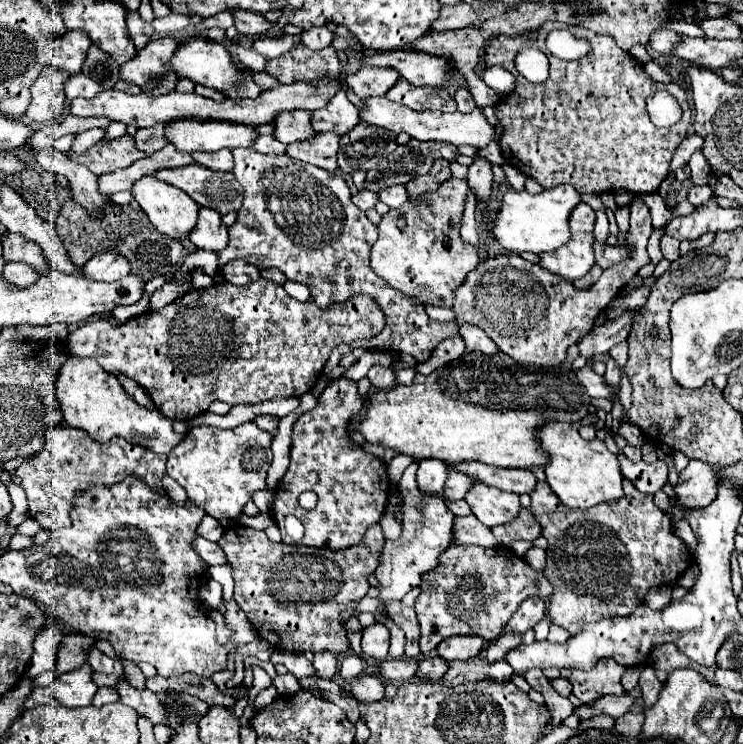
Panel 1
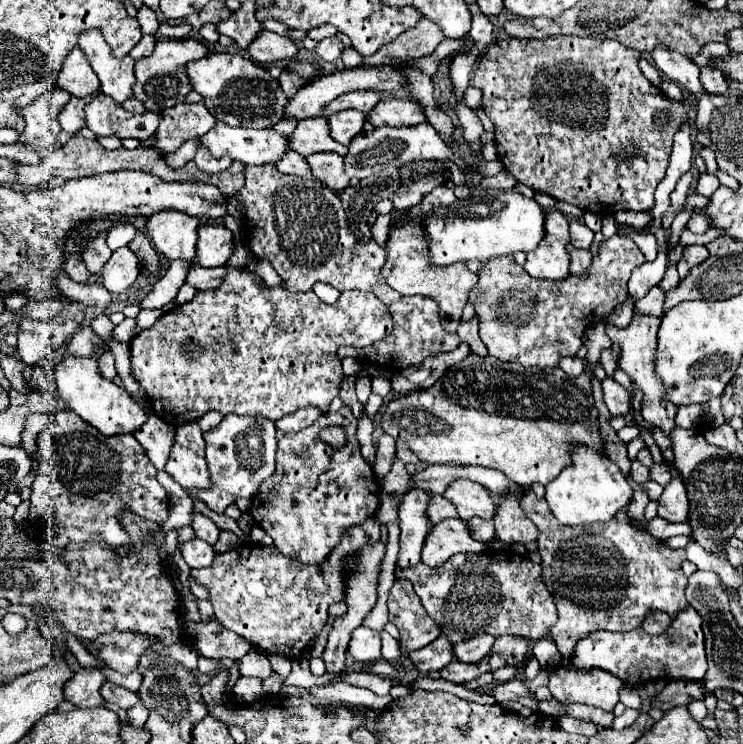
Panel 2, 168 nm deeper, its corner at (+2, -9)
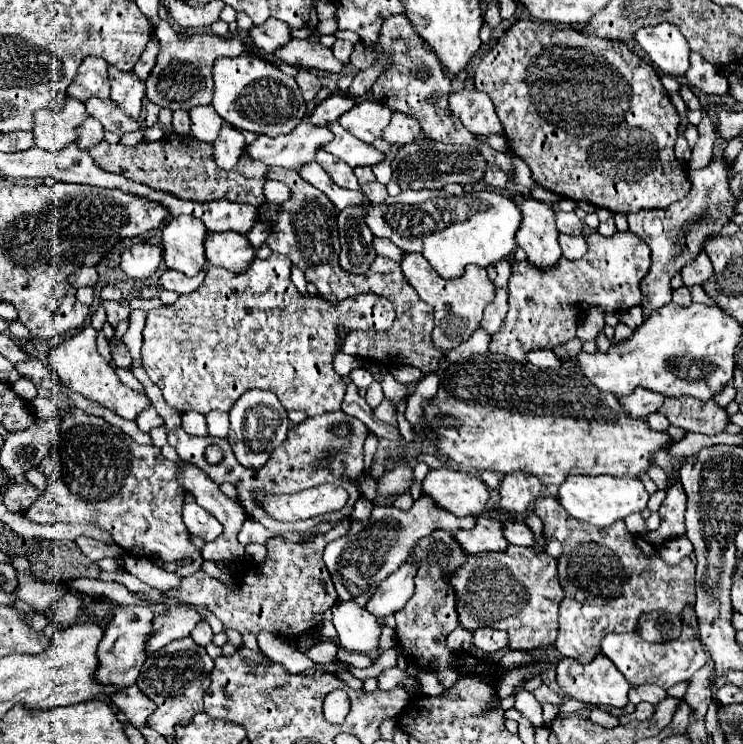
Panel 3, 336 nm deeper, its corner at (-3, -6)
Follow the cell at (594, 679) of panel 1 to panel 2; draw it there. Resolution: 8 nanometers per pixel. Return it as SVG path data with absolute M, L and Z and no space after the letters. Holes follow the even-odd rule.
M559 664L551 672L547 684L555 700L565 706L589 704L607 712L613 712L619 702L621 686L621 680L603 670L565 670L565 664Z

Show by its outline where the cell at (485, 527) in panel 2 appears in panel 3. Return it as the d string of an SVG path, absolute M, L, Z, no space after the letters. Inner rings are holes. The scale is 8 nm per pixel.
M504 521L502 523L502 533L506 537L508 543L514 543L514 545L524 545L524 547L530 547L534 545L534 535L532 531L526 527L526 523L522 521Z

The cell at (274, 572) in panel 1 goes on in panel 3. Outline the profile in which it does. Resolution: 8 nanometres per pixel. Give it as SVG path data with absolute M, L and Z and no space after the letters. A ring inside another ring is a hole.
M344 517L328 533L318 535L314 537L314 541L304 545L290 543L282 537L272 537L266 543L266 559L260 565L242 559L230 573L228 583L198 569L194 575L182 579L180 589L168 591L168 595L188 603L206 605L224 623L226 629L254 635L258 635L260 631L268 631L282 639L296 641L306 631L318 627L324 619L324 611L338 601L332 577L322 561L322 551L330 541L346 535L352 523L354 521L350 517ZM230 585L234 585L236 589L230 589Z

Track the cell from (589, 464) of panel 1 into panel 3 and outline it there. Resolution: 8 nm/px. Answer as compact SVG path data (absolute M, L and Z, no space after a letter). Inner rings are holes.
M570 475L560 485L560 495L558 495L560 505L568 511L570 517L592 523L596 527L608 527L614 521L624 519L634 511L644 511L648 499L650 499L650 495L646 493L644 485L636 477L630 477L630 475L624 475L624 477L610 477L610 475L576 477L576 475Z

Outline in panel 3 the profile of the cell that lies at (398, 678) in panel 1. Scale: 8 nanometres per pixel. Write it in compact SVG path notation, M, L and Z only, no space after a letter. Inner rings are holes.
M456 627L446 637L446 647L450 649L450 653L470 653L472 651L472 633L466 631L464 627Z

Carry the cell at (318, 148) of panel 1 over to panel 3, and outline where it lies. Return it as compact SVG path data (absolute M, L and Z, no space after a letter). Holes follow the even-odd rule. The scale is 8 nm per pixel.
M320 149L316 153L316 161L326 169L326 173L334 179L336 185L346 187L346 189L354 189L354 191L360 189L360 185L356 181L356 175L354 175L354 169L350 165L342 163L338 157L334 157L334 155Z

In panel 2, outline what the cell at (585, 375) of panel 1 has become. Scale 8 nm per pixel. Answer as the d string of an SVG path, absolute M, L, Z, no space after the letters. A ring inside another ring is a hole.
M611 378L603 380L605 404L613 416L625 416L631 412L631 392Z

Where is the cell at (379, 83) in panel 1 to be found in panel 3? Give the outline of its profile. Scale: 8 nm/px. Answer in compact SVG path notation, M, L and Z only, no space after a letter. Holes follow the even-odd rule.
M334 93L314 109L314 113L310 115L310 123L324 125L326 121L336 121L342 113L350 111L354 105L356 105L354 97L348 97L344 93Z

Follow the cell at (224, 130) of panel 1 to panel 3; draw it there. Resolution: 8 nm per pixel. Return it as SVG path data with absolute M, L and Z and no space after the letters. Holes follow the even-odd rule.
M304 121L298 123L298 127L294 127L294 131L286 135L258 135L254 143L244 145L244 153L252 159L262 161L268 167L278 165L286 169L296 169L302 163L314 161L316 151L320 149L320 145L328 143L330 137L332 135L326 127L316 127Z

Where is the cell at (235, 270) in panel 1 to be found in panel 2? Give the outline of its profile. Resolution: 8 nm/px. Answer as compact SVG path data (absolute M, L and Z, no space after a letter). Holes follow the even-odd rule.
M191 264L187 270L187 278L185 282L197 290L209 290L209 288L217 288L223 278L225 278L227 268L219 266L219 268L201 268L199 264Z

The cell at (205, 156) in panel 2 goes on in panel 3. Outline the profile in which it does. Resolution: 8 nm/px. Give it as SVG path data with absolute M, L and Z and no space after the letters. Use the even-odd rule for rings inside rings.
M224 123L222 131L220 131L218 139L212 143L212 147L214 147L216 165L228 171L228 169L236 167L236 163L238 163L238 159L242 155L244 137L242 137L240 131L230 127L230 123Z

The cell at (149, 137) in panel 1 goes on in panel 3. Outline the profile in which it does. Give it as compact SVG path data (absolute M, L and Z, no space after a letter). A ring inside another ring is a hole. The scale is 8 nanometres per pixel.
M178 109L178 111L174 111L172 125L174 125L174 131L176 131L178 135L188 135L188 133L190 133L190 111L188 111L188 109Z

